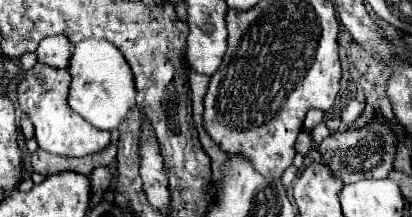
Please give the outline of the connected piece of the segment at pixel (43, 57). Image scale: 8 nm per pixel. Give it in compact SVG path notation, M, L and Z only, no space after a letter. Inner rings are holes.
M54 35L54 37L46 37L40 41L36 55L38 55L38 63L50 65L50 67L58 67L64 69L70 63L70 53L72 53L72 43L68 37L64 35Z

